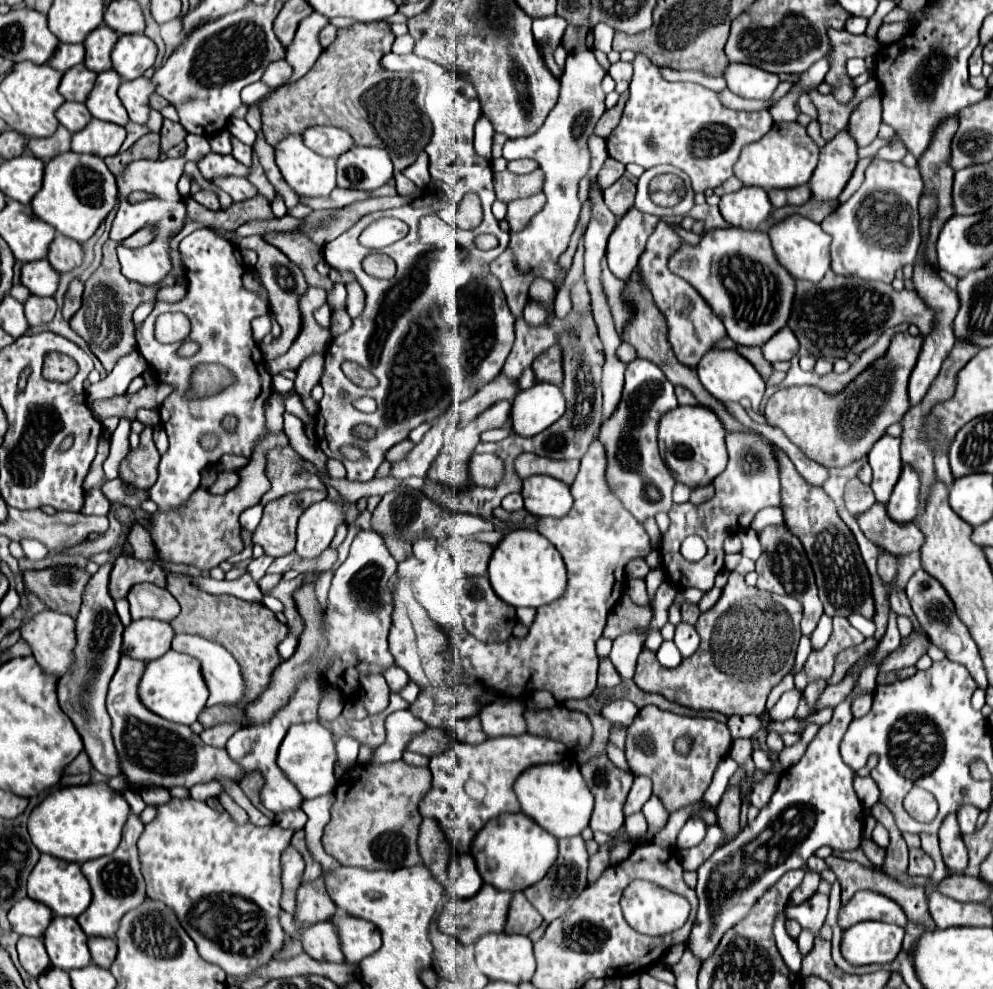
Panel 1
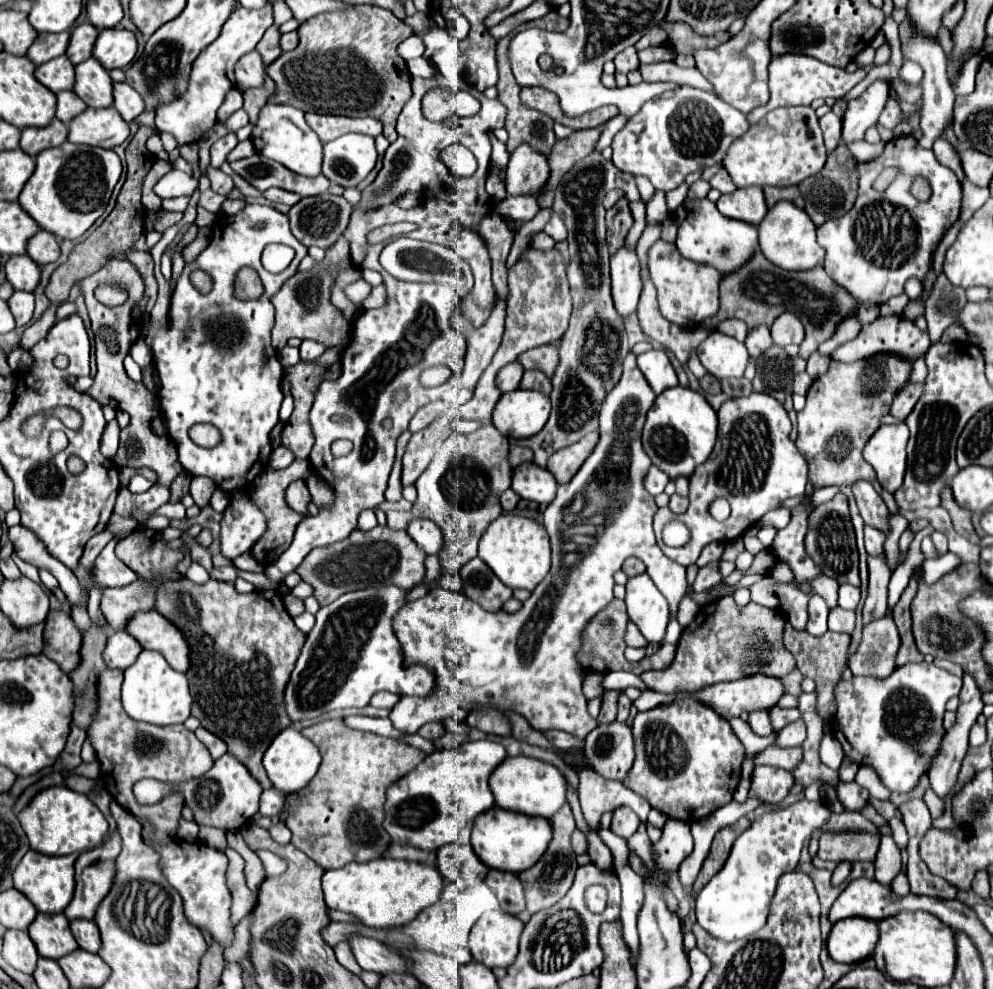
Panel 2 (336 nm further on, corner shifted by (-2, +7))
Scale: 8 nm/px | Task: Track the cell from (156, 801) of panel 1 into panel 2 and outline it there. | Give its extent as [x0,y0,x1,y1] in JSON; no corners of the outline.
[200,827,226,851]

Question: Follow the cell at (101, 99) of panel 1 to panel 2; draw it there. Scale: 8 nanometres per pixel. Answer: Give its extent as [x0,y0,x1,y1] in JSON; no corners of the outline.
[76,57,112,107]

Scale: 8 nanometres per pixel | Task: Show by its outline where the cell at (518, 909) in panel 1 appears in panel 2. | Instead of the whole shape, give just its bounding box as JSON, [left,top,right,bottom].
[484,869,524,915]

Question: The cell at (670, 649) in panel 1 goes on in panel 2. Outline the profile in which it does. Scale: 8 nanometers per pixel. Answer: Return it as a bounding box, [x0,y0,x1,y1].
[662,619,682,645]

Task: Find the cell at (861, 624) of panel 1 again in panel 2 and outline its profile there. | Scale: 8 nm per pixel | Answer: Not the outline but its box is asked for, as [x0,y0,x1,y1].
[838,585,860,609]

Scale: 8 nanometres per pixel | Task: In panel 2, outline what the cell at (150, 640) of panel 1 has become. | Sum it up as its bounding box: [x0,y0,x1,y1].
[104,631,142,669]

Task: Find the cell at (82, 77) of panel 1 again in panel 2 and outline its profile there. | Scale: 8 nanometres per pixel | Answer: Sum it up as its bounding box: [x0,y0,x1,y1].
[34,55,74,93]

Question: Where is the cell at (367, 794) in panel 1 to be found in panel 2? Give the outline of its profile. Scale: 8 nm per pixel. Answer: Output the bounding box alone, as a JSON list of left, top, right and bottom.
[286,719,426,869]

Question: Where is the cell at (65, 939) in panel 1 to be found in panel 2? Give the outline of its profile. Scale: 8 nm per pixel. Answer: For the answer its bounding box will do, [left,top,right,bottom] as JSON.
[28,913,78,959]

